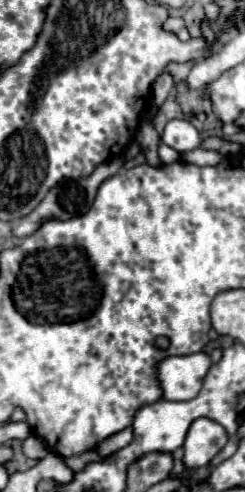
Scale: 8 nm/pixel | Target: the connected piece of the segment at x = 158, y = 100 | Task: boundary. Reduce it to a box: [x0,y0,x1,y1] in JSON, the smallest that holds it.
[152,72,174,106]

